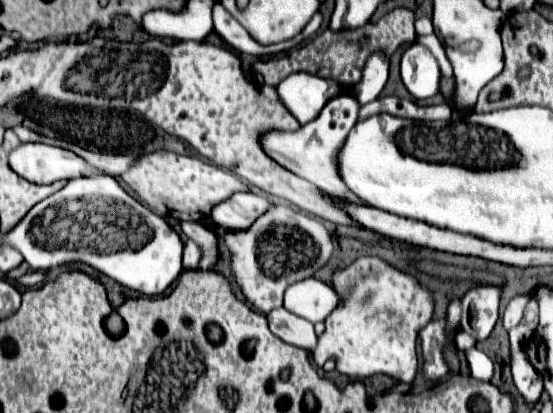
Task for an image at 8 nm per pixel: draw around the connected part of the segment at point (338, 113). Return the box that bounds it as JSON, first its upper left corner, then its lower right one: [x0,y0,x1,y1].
[259,93,361,203]

